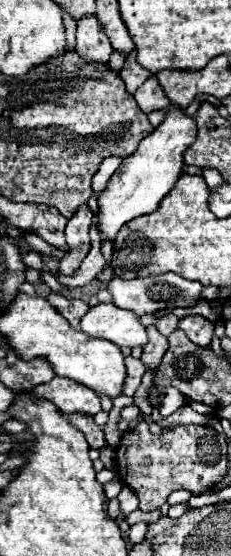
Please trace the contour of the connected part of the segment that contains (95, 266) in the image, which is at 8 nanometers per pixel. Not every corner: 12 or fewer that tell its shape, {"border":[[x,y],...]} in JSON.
{"border":[[97,224],[91,226],[91,252],[75,276],[57,276],[65,286],[91,284],[107,262],[99,250]]}

